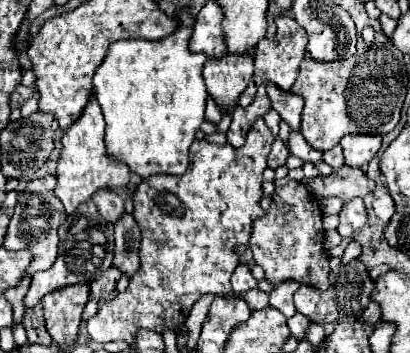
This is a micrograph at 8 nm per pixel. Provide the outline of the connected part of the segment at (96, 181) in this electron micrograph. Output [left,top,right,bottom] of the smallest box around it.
[54,98,130,214]

